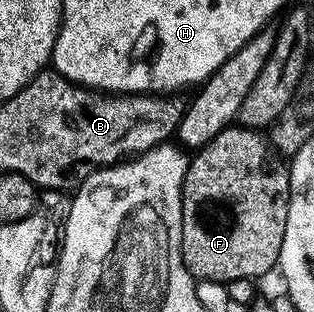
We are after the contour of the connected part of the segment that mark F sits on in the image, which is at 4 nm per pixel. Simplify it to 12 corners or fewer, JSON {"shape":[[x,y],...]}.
{"shape":[[225,129],[187,171],[183,261],[234,286],[278,269],[291,170]]}

